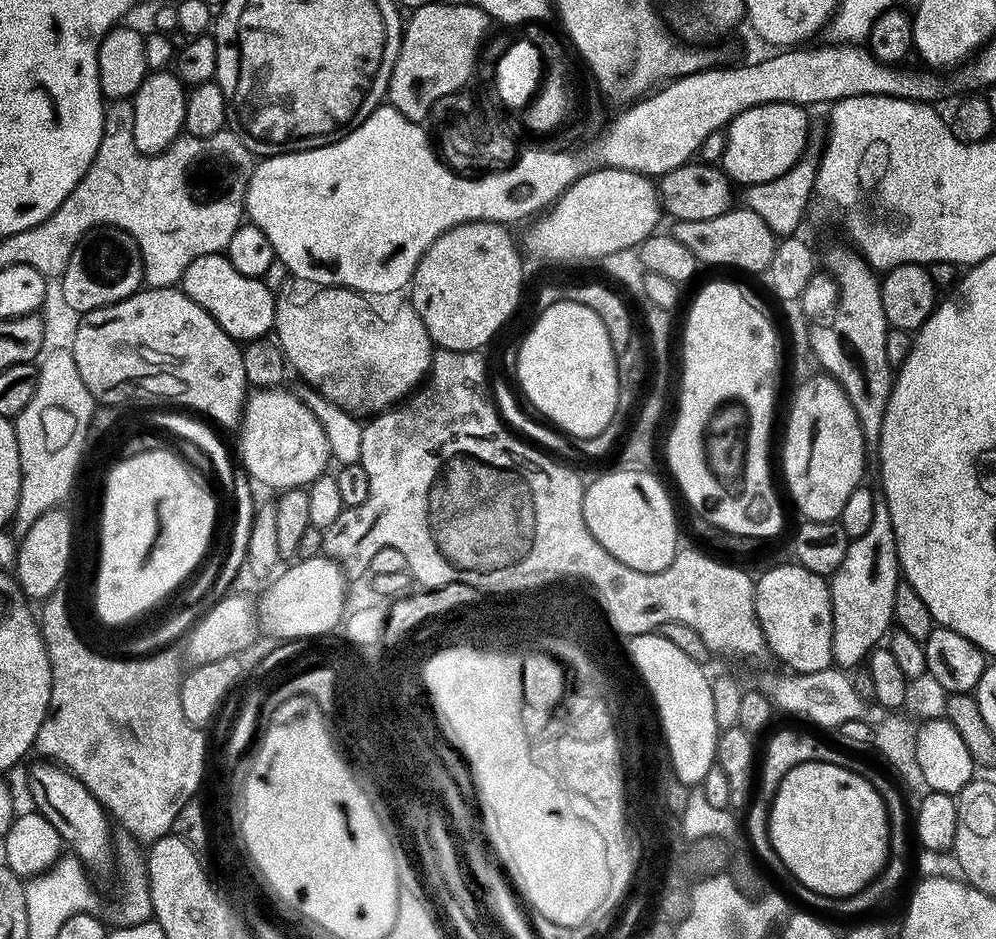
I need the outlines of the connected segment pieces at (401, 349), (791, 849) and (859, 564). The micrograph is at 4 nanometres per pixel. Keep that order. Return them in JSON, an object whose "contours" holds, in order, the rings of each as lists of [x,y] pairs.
{"contours":[[[[324,286],[313,292],[316,293],[305,304],[277,307],[274,325],[274,336],[284,352],[284,359],[305,385],[319,389],[330,402],[352,414],[379,414],[403,401],[427,377],[434,345],[407,295],[400,292],[366,294],[335,286]]],[[[806,762],[791,768],[782,778],[778,790],[774,794],[771,805],[768,810],[768,837],[772,843],[773,850],[776,851],[776,859],[782,865],[788,867],[788,872],[803,887],[810,892],[817,892],[823,896],[839,898],[842,896],[853,896],[856,892],[862,891],[868,887],[877,876],[884,870],[885,863],[890,855],[890,812],[884,809],[884,800],[880,797],[880,792],[874,785],[868,781],[867,775],[853,772],[851,767],[844,764],[823,764],[822,762]]],[[[883,498],[876,500],[874,518],[866,534],[855,537],[842,558],[840,568],[830,577],[832,589],[832,659],[841,669],[863,665],[876,644],[889,635],[894,621],[894,590],[901,583],[900,559],[896,557],[894,526]]]]}

